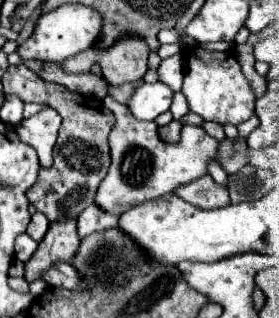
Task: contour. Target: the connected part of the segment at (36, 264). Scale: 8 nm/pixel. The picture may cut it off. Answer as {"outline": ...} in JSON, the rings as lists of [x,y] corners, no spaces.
{"outline":[[[59,220],[59,224],[51,224],[47,230],[45,240],[39,244],[33,258],[25,264],[25,278],[37,280],[41,274],[59,260],[71,262],[79,248],[79,234],[77,234],[77,220]]]}

